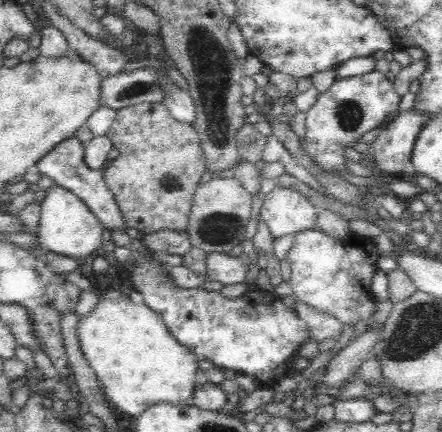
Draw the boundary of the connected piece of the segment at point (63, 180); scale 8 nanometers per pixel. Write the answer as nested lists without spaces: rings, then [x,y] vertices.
[[[70,136],[70,138],[62,140],[50,152],[46,152],[38,160],[35,170],[41,176],[52,178],[56,184],[68,189],[81,201],[84,201],[84,204],[98,217],[104,228],[109,228],[111,231],[114,228],[122,228],[124,230],[127,226],[124,225],[124,219],[122,219],[122,213],[118,210],[114,195],[105,183],[102,169],[96,170],[95,168],[90,168],[85,163],[85,148],[83,143],[75,136]]]

